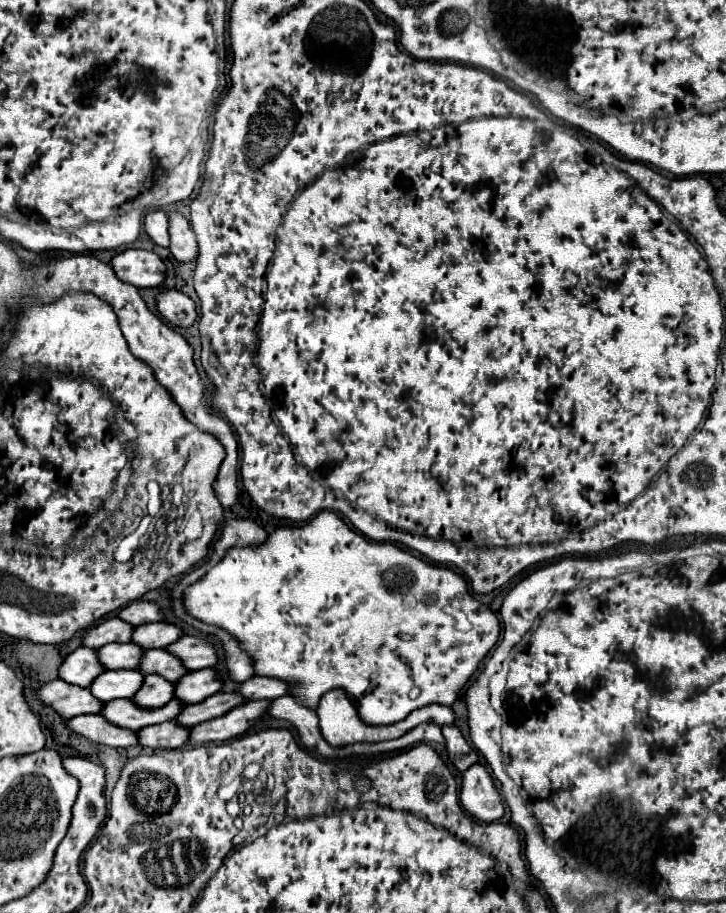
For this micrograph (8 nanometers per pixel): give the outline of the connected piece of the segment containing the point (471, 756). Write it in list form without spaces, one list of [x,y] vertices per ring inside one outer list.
[[[446,725],[442,727],[442,735],[446,739],[446,751],[450,761],[454,763],[454,767],[462,773],[468,767],[472,767],[478,761],[476,751],[466,743],[466,739],[462,737],[460,729],[456,725]]]

